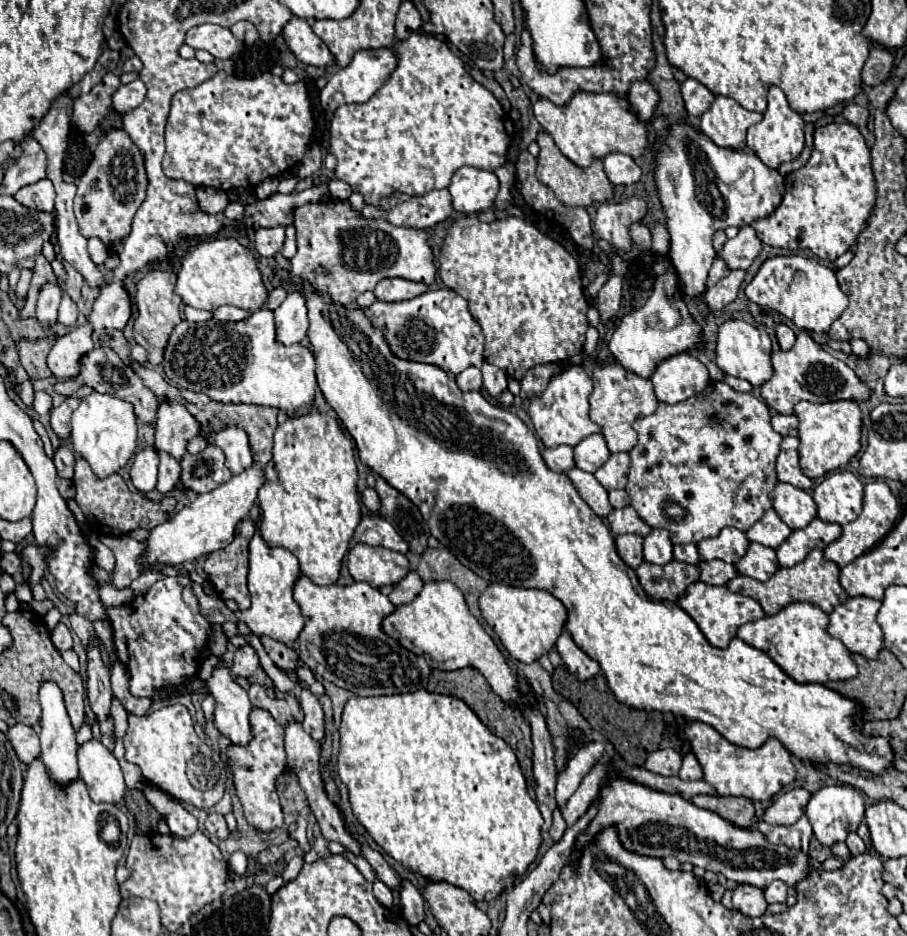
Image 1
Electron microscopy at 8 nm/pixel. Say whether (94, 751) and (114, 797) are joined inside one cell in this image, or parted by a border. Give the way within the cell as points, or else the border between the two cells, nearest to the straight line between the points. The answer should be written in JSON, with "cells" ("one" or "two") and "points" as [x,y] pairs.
{"cells":"one","points":[[116,795]]}

